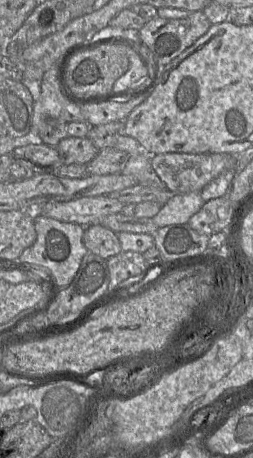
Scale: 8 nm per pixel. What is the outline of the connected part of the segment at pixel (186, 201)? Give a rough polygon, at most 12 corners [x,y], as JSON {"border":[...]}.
{"border":[[200,192],[173,195],[152,218],[186,224],[204,205]]}

